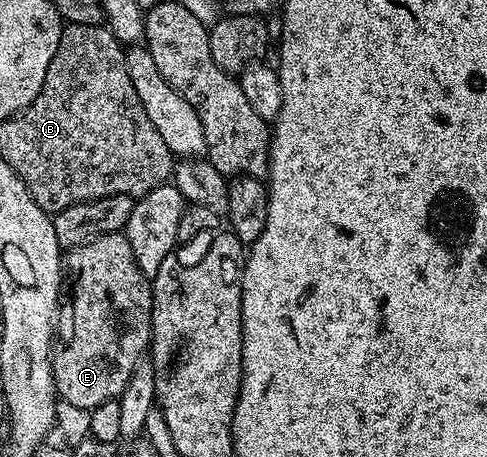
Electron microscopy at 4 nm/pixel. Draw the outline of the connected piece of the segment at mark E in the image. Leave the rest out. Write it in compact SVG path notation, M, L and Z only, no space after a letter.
M124 232L99 235L79 247L68 250L63 257L63 292L57 306L57 320L55 322L55 340L53 343L53 386L57 389L57 396L61 401L74 404L75 407L86 410L99 407L99 403L111 401L120 397L127 387L127 379L135 371L137 365L142 364L144 355L151 345L151 326L153 323L153 286L150 278L139 271L139 263L135 263L135 255L131 255L131 243L127 243Z

